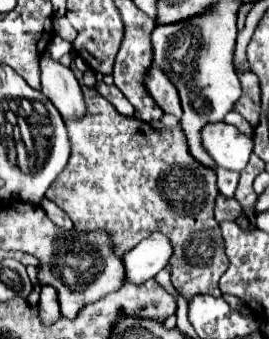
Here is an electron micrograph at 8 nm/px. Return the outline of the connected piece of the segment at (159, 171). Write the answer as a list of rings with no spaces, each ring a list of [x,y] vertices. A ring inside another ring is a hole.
[[[88,86],[84,100],[84,118],[66,120],[72,156],[46,190],[46,198],[70,216],[74,230],[108,230],[116,254],[132,250],[156,230],[166,234],[174,246],[170,264],[178,294],[186,300],[198,294],[222,296],[218,280],[228,268],[228,258],[212,212],[218,196],[216,172],[192,158],[180,126],[154,130],[138,118],[126,118]]]

